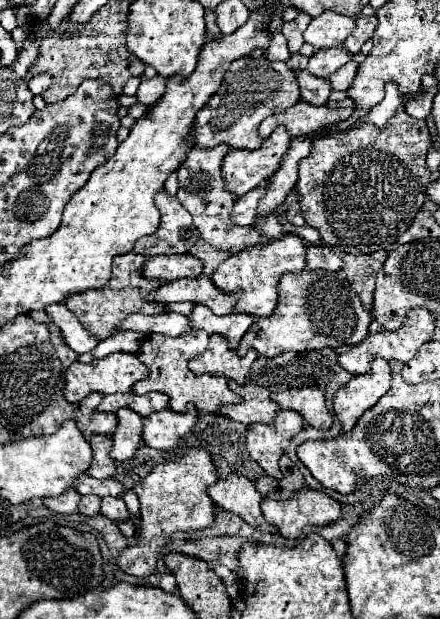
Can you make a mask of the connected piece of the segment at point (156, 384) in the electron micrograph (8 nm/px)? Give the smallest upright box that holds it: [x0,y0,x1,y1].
[131,330,237,414]

